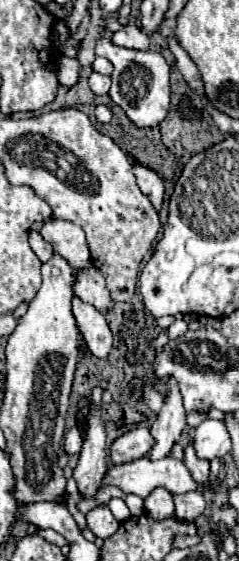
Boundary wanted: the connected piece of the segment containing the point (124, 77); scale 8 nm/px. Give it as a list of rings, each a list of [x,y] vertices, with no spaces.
[[[105,35],[97,39],[95,53],[107,57],[115,71],[111,75],[111,99],[127,113],[127,117],[139,127],[155,127],[159,125],[169,113],[169,63],[157,51],[139,51],[139,49],[125,49],[113,45],[113,41]]]

